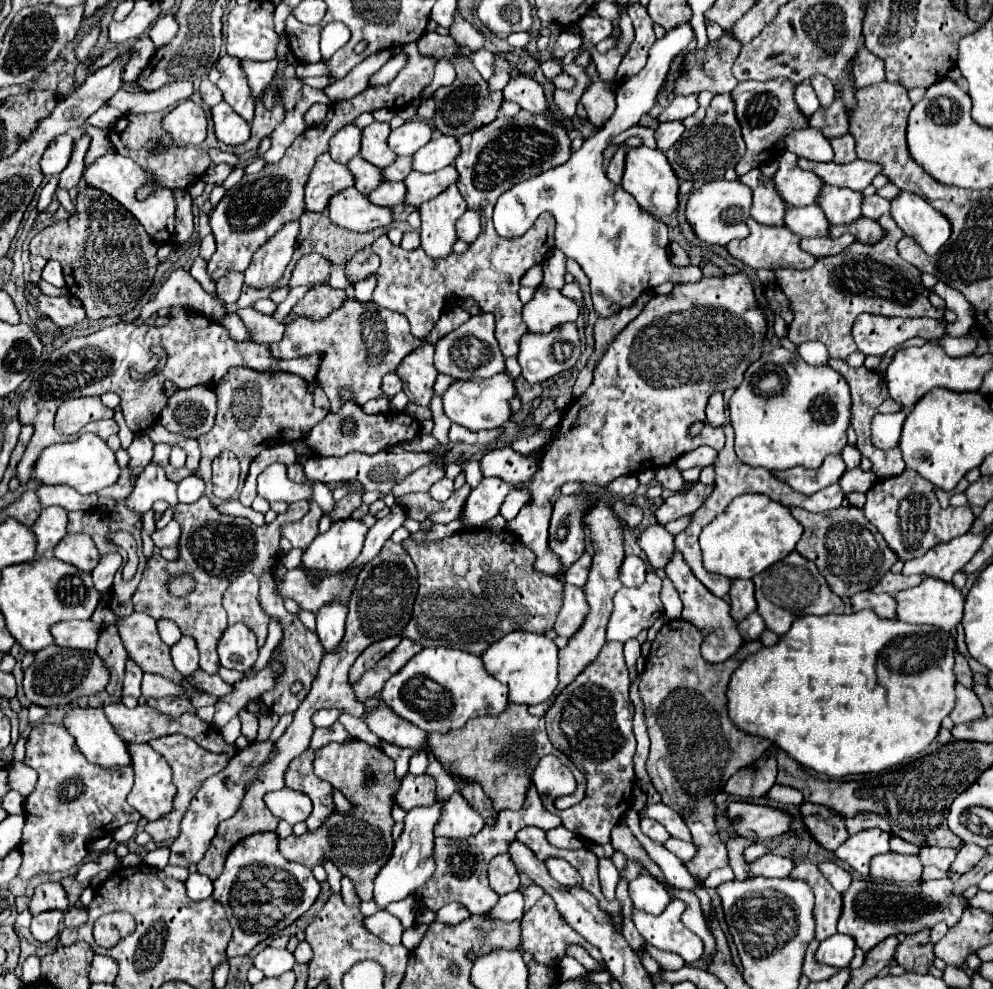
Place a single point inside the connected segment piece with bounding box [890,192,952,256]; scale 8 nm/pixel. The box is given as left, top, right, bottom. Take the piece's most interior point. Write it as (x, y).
(930, 228)

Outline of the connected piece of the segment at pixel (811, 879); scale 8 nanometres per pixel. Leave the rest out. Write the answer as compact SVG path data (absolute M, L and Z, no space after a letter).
M798 864L790 872L790 878L806 880L816 896L814 920L816 920L816 940L822 942L836 934L836 922L842 910L842 894L836 892L830 882L818 872L816 864Z

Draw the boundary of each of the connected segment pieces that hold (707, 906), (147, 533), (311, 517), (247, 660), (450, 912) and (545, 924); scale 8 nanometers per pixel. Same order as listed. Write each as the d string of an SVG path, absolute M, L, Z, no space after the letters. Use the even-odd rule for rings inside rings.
M636 810L626 812L624 822L630 826L630 830L634 832L634 836L638 838L649 857L661 868L668 883L679 889L692 891L697 895L707 922L711 915L711 898L706 889L696 882L676 855L668 851L663 845L650 840L643 832L640 832L640 820L638 820Z
M150 509L146 512L146 516L142 516L142 528L140 528L140 534L142 534L142 542L144 542L144 554L146 558L150 558L152 554L152 548L154 548L154 542L152 542L152 534L156 530L156 520L154 520L155 511Z
M310 502L310 512L302 518L302 520L296 520L296 522L290 522L290 524L284 524L280 528L280 536L282 538L288 538L292 542L294 548L306 552L306 548L310 546L310 542L316 538L318 534L318 522L322 518L322 510L318 504Z
M240 622L228 626L218 640L218 656L224 668L248 672L258 658L254 632L250 632L250 628Z
M448 904L436 912L436 922L454 926L454 924L460 924L462 920L466 920L468 916L470 916L470 912L466 912L466 908L462 908L460 904Z
M542 896L542 902L538 900L538 904L526 912L521 920L521 948L522 950L528 950L534 954L534 960L540 962L540 964L546 964L546 966L556 966L560 964L560 960L566 956L566 950L568 946L582 946L586 948L596 960L600 960L600 954L598 954L598 948L592 946L590 942L586 942L574 928L570 928L570 924L560 916L560 912L556 910L556 904L550 896Z

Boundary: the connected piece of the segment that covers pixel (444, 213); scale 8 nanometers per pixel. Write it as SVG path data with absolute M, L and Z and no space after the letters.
M450 186L446 192L420 206L420 238L422 248L430 258L448 258L452 254L452 246L458 240L454 224L464 212L466 202L456 186Z

